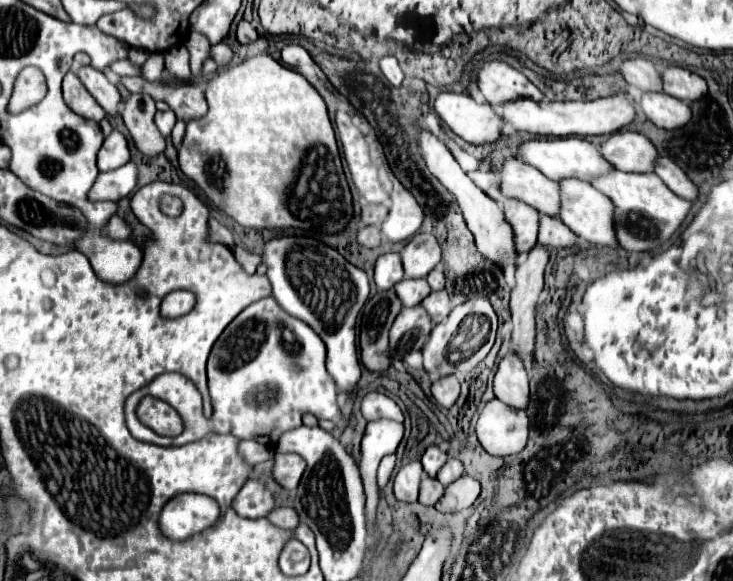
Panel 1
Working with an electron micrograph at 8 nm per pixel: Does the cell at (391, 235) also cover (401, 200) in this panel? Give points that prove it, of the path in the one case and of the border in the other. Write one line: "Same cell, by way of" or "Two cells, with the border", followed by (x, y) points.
Same cell, by way of (401, 218)

